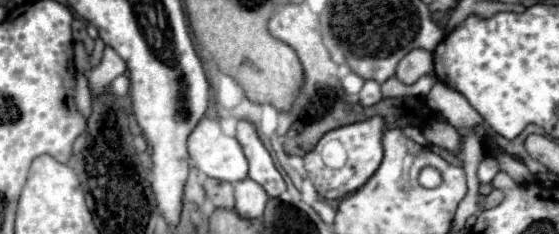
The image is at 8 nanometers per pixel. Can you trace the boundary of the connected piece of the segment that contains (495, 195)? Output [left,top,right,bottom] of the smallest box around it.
[479,190,503,210]

